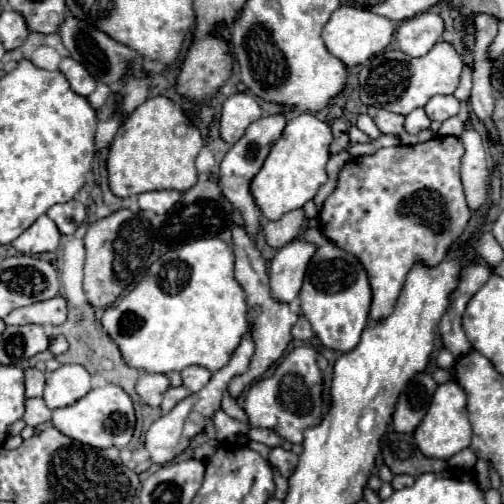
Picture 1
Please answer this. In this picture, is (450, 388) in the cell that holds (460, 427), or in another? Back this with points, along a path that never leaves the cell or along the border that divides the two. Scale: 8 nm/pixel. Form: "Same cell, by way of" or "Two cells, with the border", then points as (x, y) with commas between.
Same cell, by way of (443, 403)

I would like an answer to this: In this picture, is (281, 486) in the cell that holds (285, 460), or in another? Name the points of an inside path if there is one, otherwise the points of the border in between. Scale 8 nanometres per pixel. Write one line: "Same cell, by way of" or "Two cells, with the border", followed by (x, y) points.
Two cells, with the border (271, 465), (278, 467), (278, 470), (280, 470), (282, 476), (288, 479)

